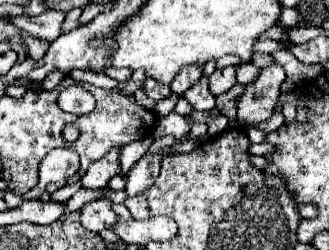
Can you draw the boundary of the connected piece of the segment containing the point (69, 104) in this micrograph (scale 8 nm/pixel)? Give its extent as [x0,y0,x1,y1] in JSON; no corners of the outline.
[60,86,94,116]

